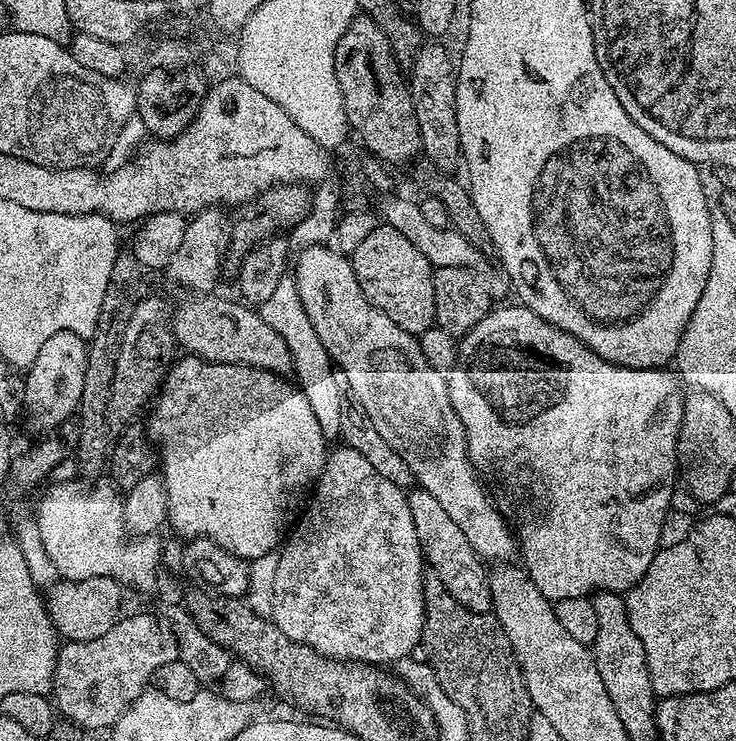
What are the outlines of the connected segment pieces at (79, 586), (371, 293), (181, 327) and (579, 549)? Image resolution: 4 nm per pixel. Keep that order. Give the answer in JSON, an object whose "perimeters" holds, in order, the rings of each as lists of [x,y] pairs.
{"perimeters":[[[[92,577],[85,580],[60,578],[46,592],[48,617],[65,641],[102,638],[102,634],[106,634],[106,630],[113,628],[117,620],[121,619],[120,603],[124,600],[124,593],[125,589],[112,577]]],[[[377,223],[370,235],[358,245],[358,250],[350,253],[350,259],[358,286],[362,286],[362,294],[375,308],[382,310],[394,326],[419,334],[435,325],[434,269],[426,254],[422,254],[406,234],[394,230],[394,226],[389,224]]],[[[192,294],[189,300],[175,305],[172,314],[175,343],[179,347],[181,344],[185,353],[209,364],[237,364],[277,374],[291,373],[293,361],[286,342],[269,322],[263,320],[259,311],[239,299],[227,300],[216,295]]],[[[508,306],[493,307],[488,316],[474,326],[474,330],[459,337],[456,361],[446,373],[450,406],[462,424],[470,462],[485,481],[492,480],[494,503],[514,529],[518,556],[524,559],[522,567],[547,600],[555,602],[575,596],[591,597],[598,592],[627,593],[639,582],[642,574],[646,574],[650,562],[661,549],[658,534],[662,534],[662,522],[668,517],[672,494],[678,484],[676,440],[680,436],[685,398],[685,393],[680,392],[681,377],[675,371],[667,372],[669,369],[664,366],[623,368],[620,364],[612,364],[594,354],[594,350],[587,348],[578,338],[560,331],[530,309],[523,306],[504,307]]]]}

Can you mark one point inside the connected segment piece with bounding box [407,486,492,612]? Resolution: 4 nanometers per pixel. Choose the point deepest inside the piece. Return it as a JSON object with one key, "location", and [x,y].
{"location":[450,558]}

